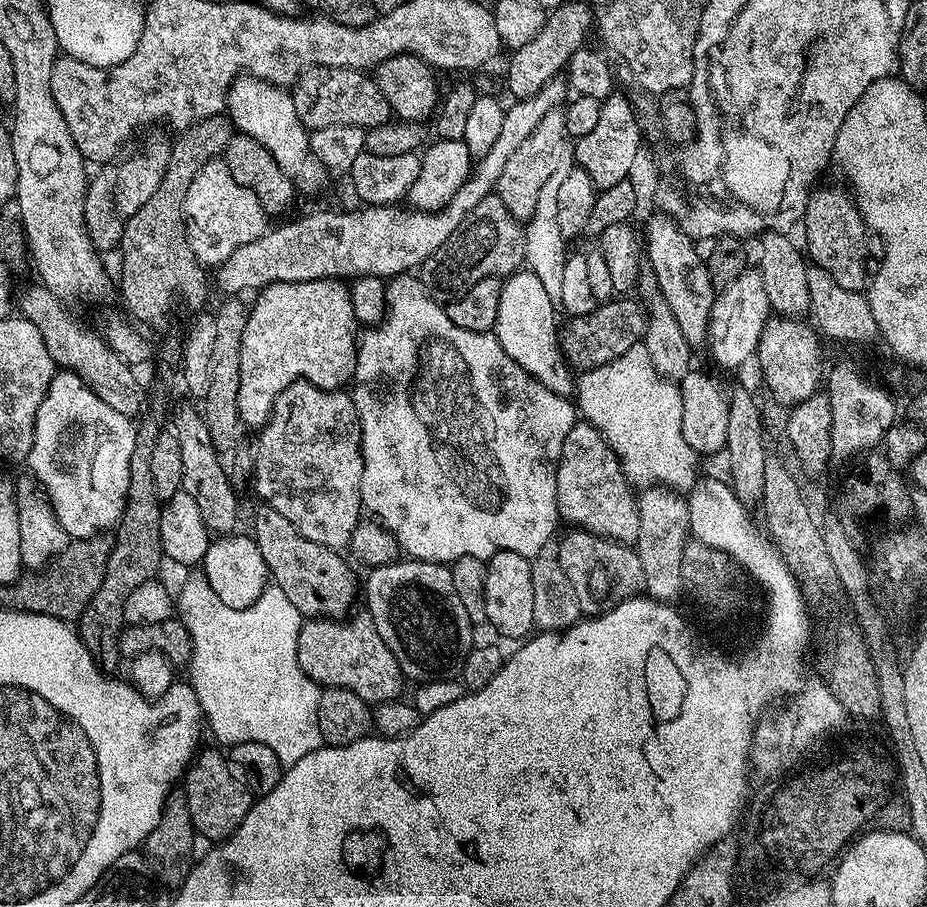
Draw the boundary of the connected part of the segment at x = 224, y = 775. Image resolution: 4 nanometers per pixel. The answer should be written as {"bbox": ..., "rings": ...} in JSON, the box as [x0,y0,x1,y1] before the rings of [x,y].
{"bbox":[182,747,254,842],"rings":[[[201,747],[182,777],[182,795],[190,810],[192,827],[201,837],[212,840],[208,842],[223,842],[234,835],[254,803],[253,793],[234,771],[225,753],[223,756],[221,749],[216,748]]]}

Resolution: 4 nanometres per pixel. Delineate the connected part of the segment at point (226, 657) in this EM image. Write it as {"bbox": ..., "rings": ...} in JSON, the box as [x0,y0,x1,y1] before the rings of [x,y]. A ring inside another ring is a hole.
{"bbox":[174,575,321,766],"rings":[[[203,575],[192,576],[180,588],[175,597],[174,608],[178,618],[186,626],[192,643],[190,683],[200,703],[203,719],[212,727],[212,732],[224,746],[242,742],[262,742],[278,754],[281,765],[287,766],[306,758],[321,747],[318,730],[318,702],[321,685],[310,680],[298,666],[298,634],[302,617],[293,603],[278,587],[269,586],[249,608],[226,606]]]}

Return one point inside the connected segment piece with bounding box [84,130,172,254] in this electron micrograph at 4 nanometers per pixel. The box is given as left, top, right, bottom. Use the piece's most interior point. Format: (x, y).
(122, 187)

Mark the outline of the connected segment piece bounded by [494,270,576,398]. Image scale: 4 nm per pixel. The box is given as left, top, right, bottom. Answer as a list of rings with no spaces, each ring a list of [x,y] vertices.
[[[518,270],[504,280],[494,331],[499,344],[516,364],[547,389],[566,398],[575,391],[576,382],[574,376],[572,380],[571,369],[564,363],[554,310],[553,295],[543,289],[538,276],[527,270]]]

